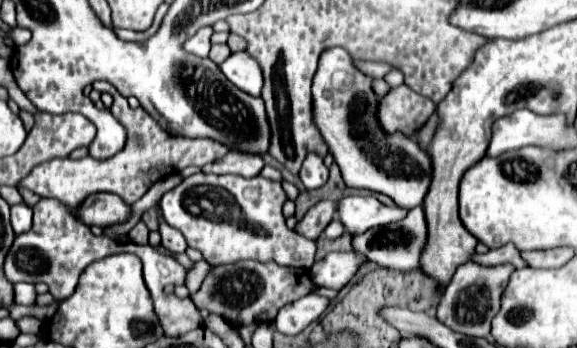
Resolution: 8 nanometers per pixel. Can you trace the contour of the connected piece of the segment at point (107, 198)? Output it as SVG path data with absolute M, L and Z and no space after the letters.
M96 193L86 197L84 203L74 209L74 215L86 225L110 227L128 221L128 217L132 217L132 207L114 193Z

